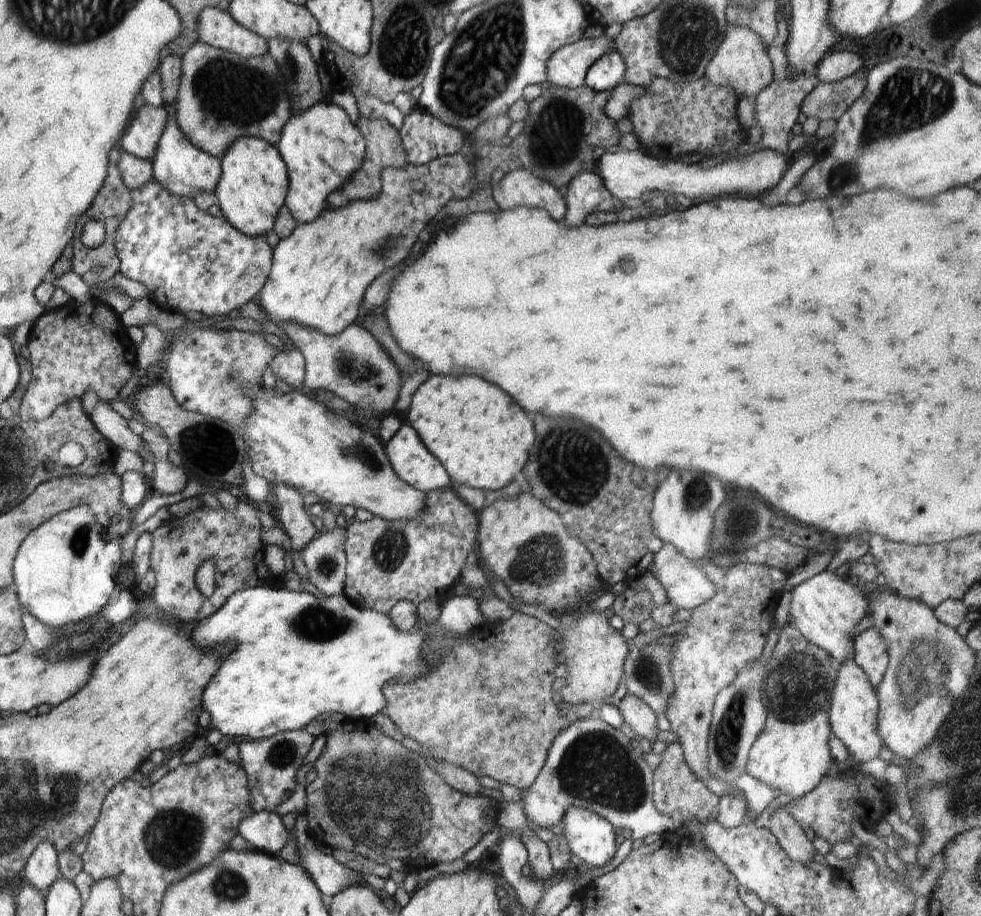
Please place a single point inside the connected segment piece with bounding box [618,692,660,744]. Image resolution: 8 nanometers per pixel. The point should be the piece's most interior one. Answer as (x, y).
(641, 718)

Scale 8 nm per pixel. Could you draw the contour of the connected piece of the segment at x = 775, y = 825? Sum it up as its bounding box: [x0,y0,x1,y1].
[769,807,816,865]

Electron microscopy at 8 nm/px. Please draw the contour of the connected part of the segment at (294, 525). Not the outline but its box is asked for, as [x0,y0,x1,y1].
[274,485,320,552]

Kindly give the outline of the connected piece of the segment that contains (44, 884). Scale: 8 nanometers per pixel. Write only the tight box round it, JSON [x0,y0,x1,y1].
[27,840,61,897]

